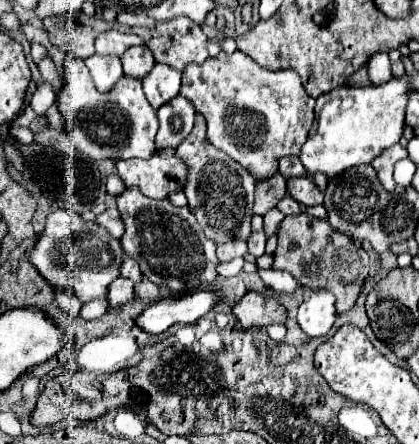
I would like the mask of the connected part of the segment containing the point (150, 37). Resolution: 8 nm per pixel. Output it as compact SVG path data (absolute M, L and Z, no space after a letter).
M175 18L173 22L157 24L155 30L135 28L131 32L143 36L145 46L155 56L155 62L167 64L175 70L183 70L191 62L207 60L207 36L195 22L187 18Z

